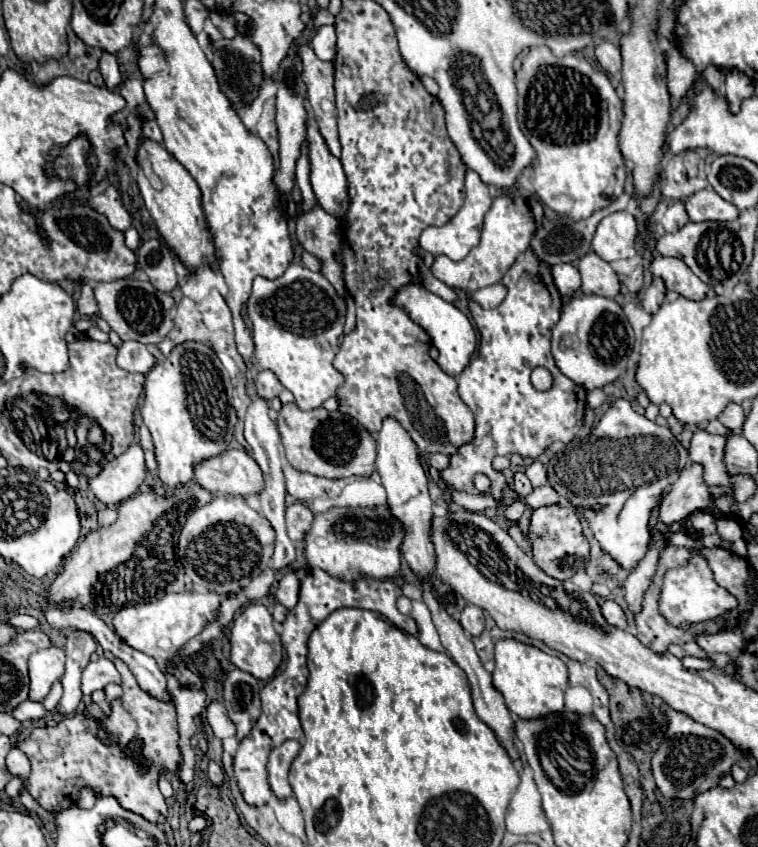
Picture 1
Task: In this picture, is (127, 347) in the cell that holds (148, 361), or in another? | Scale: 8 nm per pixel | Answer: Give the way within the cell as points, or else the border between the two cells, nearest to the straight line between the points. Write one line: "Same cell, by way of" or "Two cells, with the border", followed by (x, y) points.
Same cell, by way of (136, 351)

